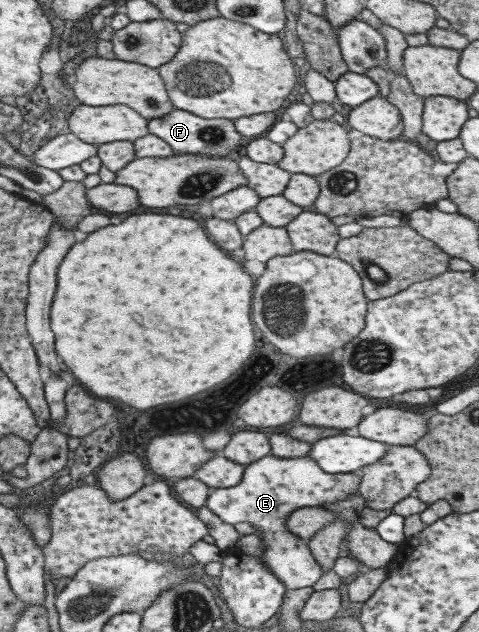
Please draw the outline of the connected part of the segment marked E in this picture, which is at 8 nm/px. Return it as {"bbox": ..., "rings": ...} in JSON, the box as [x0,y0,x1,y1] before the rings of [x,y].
{"bbox":[204,454,360,590],"rings":[[[269,454],[247,464],[238,484],[228,488],[215,488],[209,491],[204,506],[218,516],[225,524],[248,522],[261,531],[259,534],[264,552],[258,557],[262,563],[282,581],[286,590],[312,586],[320,576],[322,567],[309,551],[307,540],[298,538],[284,529],[286,515],[300,507],[320,507],[330,501],[348,499],[348,495],[358,492],[360,478],[357,473],[328,474],[322,472],[314,460],[302,458],[276,458]]]}

